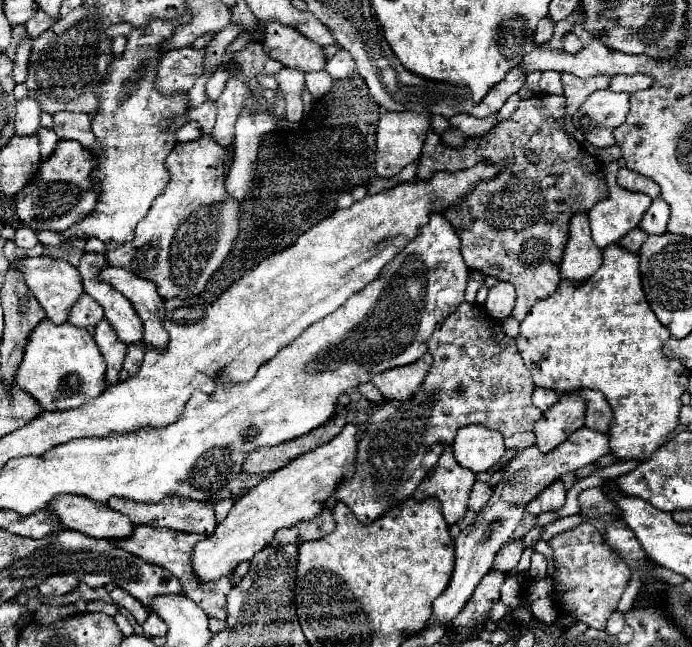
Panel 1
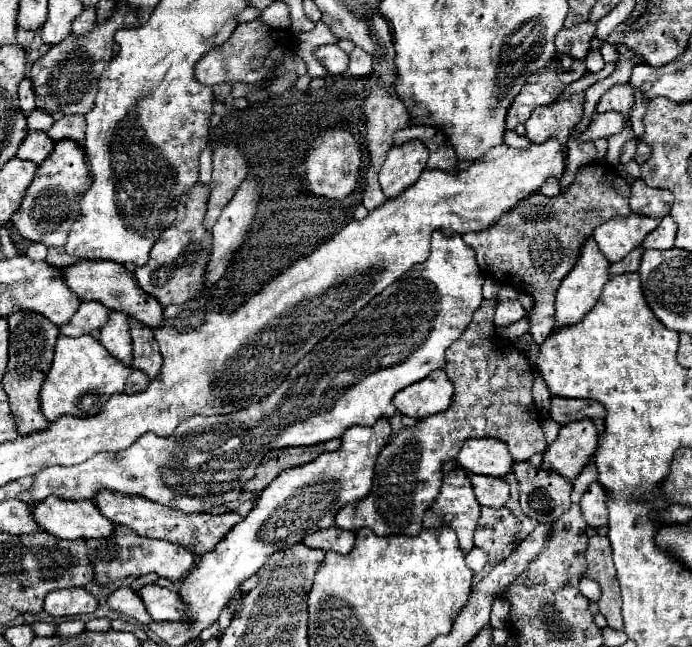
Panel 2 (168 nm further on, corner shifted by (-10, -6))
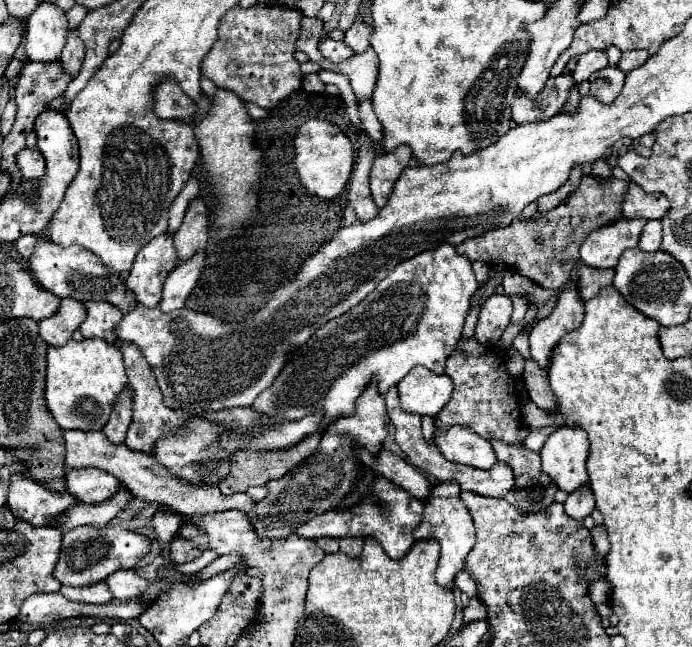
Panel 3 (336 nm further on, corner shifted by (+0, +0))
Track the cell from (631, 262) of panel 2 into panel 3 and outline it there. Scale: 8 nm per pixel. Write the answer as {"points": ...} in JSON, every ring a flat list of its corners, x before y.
{"points":[[580,266,578,268,578,286,580,286,580,296,582,300,592,298,592,294,598,294,600,288,612,284,614,280,614,270,598,270,590,266]]}

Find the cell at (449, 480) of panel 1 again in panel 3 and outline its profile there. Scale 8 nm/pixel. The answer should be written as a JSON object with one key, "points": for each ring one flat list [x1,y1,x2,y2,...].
{"points":[[438,482,432,486,430,496,424,504,422,512,422,522,414,530,414,538,436,538,440,542,440,562,436,570,436,580,438,584,452,586,454,576,458,570,464,568,464,558,468,550,474,546,474,526,472,526,472,516,464,502,460,500,460,486,456,482]]}

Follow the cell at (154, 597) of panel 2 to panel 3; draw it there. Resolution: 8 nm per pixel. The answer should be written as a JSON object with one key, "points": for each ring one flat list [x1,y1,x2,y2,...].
{"points":[[120,570,120,572,112,574,106,582,108,582,114,598,124,598,124,600,140,598,140,594,144,594,150,586,150,582,142,576,138,576,134,570]]}

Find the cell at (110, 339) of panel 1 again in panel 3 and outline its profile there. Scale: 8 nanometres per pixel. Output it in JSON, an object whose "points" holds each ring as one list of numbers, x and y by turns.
{"points":[[86,302,88,310,86,320,80,326,80,332,84,338,102,338,108,344,116,344,116,328,122,320,122,312,108,304,108,302]]}

